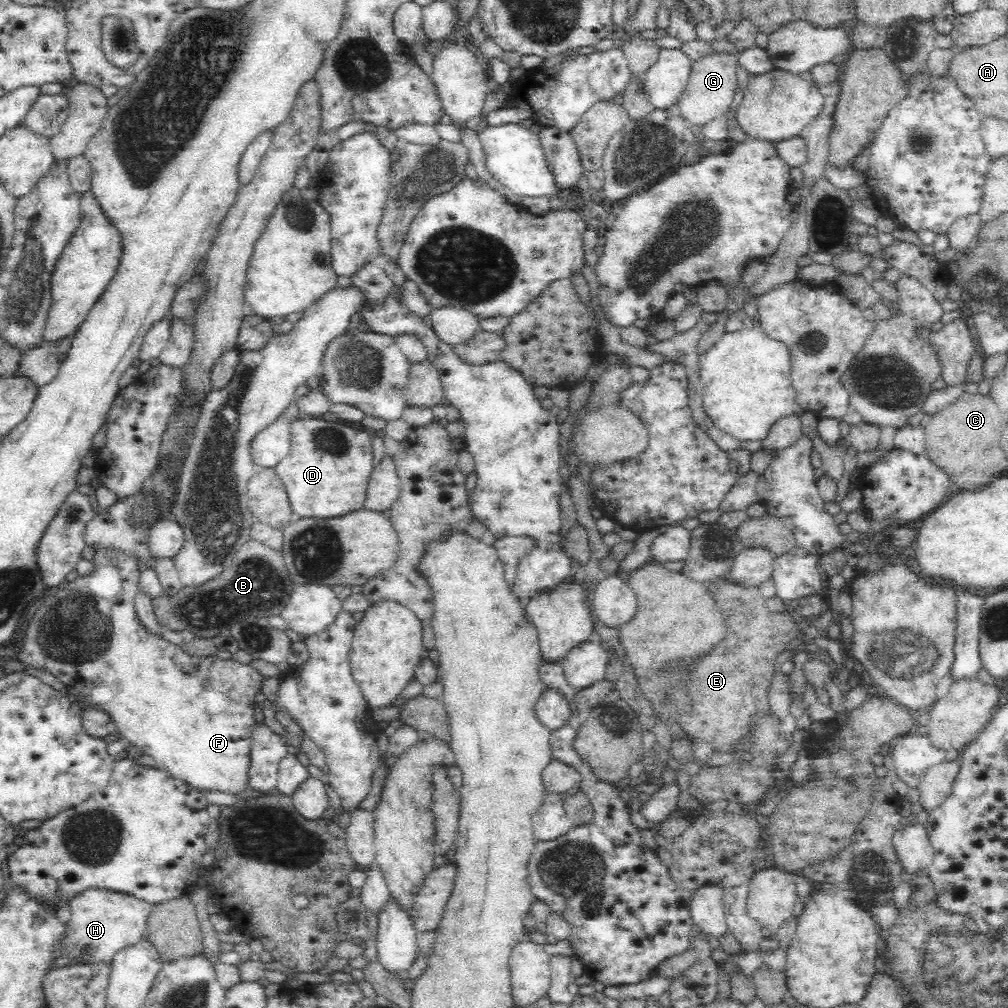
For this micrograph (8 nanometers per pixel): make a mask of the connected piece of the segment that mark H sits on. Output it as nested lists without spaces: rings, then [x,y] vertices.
[[[87,888],[69,900],[71,915],[67,921],[67,956],[84,964],[112,962],[116,952],[139,943],[147,928],[154,904],[126,892],[110,888]]]

